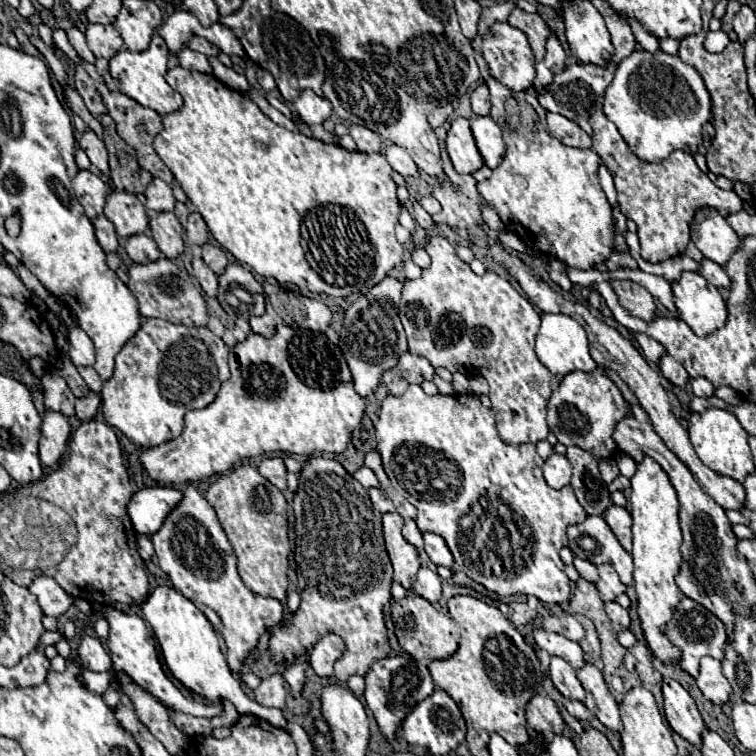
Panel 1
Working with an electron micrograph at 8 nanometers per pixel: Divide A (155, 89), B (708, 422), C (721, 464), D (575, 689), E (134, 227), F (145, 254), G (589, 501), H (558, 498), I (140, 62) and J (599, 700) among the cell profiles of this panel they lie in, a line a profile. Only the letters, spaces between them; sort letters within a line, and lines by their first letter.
A I
B C
D
E
F
G
H
J

